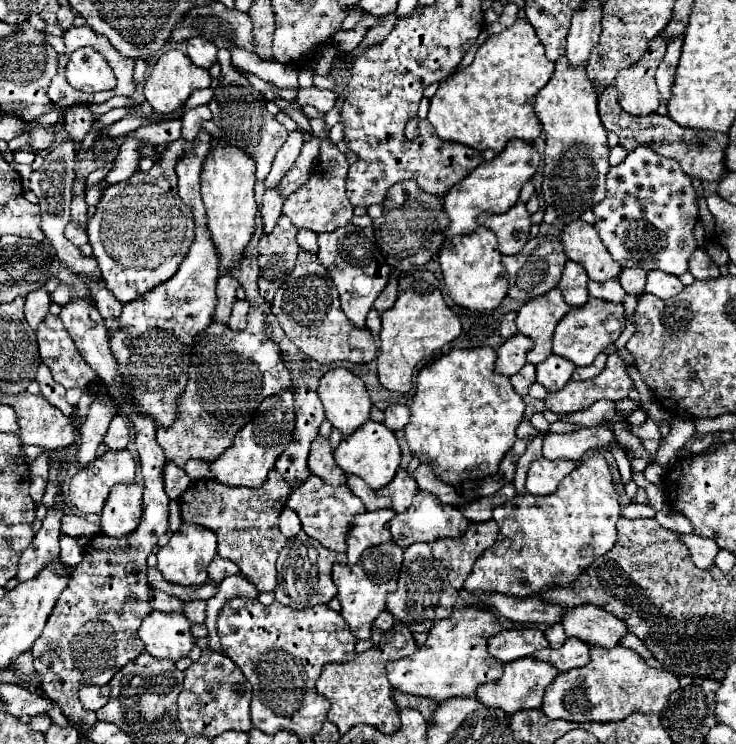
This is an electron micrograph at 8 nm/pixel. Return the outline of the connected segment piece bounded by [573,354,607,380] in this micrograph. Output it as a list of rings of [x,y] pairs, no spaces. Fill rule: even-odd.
[[[599,354],[599,356],[595,358],[595,364],[587,366],[587,368],[575,368],[575,372],[573,372],[573,380],[591,380],[591,378],[599,376],[599,372],[603,370],[605,360],[607,360],[607,356],[605,356],[605,354]]]

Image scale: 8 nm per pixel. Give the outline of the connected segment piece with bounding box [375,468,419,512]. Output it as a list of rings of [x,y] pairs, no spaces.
[[[399,468],[397,474],[395,474],[395,478],[387,486],[375,490],[375,494],[377,496],[389,496],[389,498],[393,498],[393,510],[395,512],[405,512],[411,506],[411,500],[417,494],[417,490],[419,488],[417,488],[415,478],[413,476],[409,478],[409,472],[405,472],[403,468]]]

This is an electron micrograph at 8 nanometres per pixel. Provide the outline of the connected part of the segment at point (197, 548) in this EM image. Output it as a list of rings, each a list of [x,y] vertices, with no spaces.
[[[183,522],[181,528],[171,536],[169,544],[159,548],[157,568],[167,582],[175,582],[183,586],[201,586],[207,582],[207,566],[211,564],[215,554],[217,554],[217,536],[207,528],[199,528]]]

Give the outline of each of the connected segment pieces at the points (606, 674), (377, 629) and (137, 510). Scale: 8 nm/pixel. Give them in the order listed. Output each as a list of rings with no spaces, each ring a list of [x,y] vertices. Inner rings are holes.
[[[617,644],[615,648],[591,650],[591,662],[583,668],[561,672],[545,692],[543,712],[551,720],[571,722],[617,722],[633,712],[661,714],[671,692],[679,688],[679,678],[669,670],[649,666],[635,650]]]
[[[383,610],[377,618],[375,618],[375,622],[373,622],[373,630],[371,630],[371,642],[373,642],[373,646],[377,646],[379,644],[379,638],[381,638],[381,634],[387,630],[387,628],[391,628],[393,626],[393,622],[395,622],[395,618],[387,612],[387,610]]]
[[[119,484],[111,490],[101,512],[101,530],[105,536],[121,538],[131,534],[143,514],[143,486]]]

